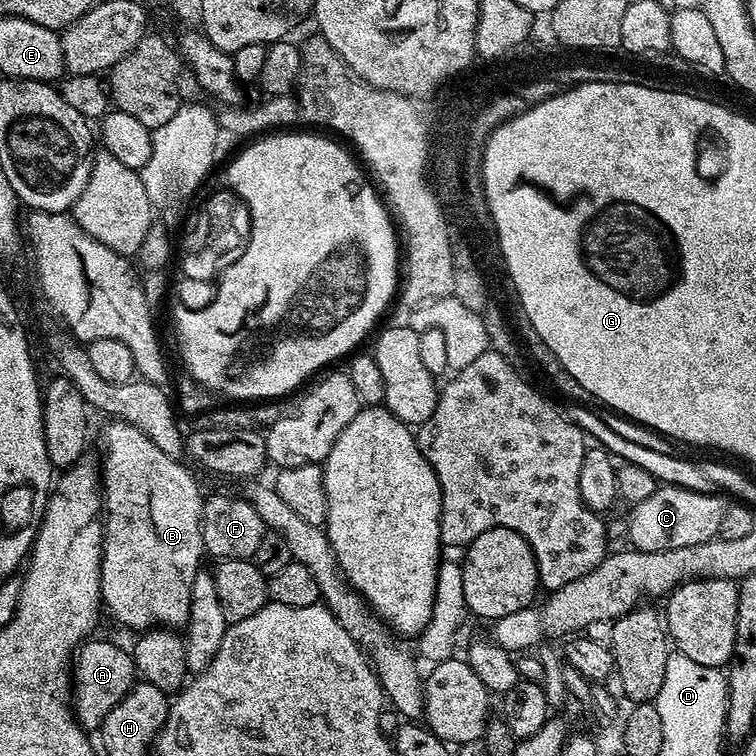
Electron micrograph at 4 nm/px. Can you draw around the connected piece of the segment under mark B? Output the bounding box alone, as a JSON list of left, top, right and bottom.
[100,419,206,630]

